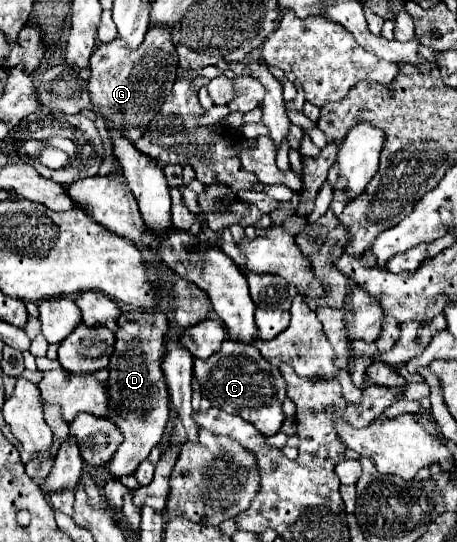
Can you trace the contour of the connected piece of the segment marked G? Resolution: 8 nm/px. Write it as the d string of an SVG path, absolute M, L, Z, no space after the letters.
M151 26L145 40L135 50L127 50L119 38L109 44L101 44L91 54L91 102L95 104L97 114L101 114L105 120L111 120L125 138L137 142L151 118L171 96L177 68L179 60L171 42L171 30L167 30L167 26Z

